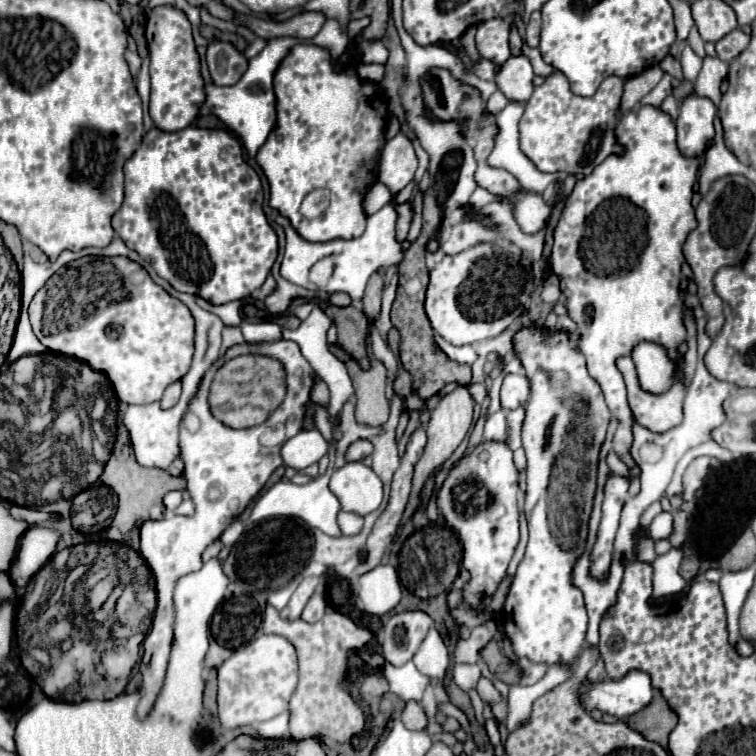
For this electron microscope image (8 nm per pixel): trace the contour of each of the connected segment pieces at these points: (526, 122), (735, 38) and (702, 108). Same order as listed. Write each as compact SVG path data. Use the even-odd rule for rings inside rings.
M560 71L548 75L544 85L534 89L534 95L526 103L526 111L520 121L520 149L524 155L546 173L566 171L588 175L608 155L622 153L622 147L616 145L614 137L622 85L624 79L606 77L592 97L578 97L570 91L568 79Z
M738 27L716 43L716 55L728 63L748 47L748 41L750 41L750 35Z
M696 93L682 101L676 127L678 127L678 147L688 157L702 157L708 141L714 137L714 115L716 107L708 97Z

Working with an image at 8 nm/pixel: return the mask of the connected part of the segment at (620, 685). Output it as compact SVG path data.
M630 671L620 681L600 681L588 685L582 683L580 699L586 711L600 709L614 717L630 717L644 709L650 701L650 677L642 671Z

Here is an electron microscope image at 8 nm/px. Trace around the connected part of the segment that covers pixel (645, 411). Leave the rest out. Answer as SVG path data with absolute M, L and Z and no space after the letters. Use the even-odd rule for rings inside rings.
M620 357L616 361L616 367L624 371L628 403L636 423L650 429L652 433L666 433L666 429L672 429L674 425L682 423L682 401L684 401L682 379L668 393L652 395L640 389L632 357Z

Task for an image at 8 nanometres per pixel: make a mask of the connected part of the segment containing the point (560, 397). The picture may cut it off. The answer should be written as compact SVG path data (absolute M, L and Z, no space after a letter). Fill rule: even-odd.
M528 325L514 335L512 345L530 381L530 399L524 405L526 417L522 423L522 443L528 457L528 467L526 467L528 487L526 487L524 511L528 519L530 539L526 545L526 555L514 575L514 583L510 585L506 605L502 611L502 621L518 657L526 655L530 661L536 663L544 661L548 665L554 663L572 665L582 649L584 633L588 627L584 597L582 591L572 583L572 571L578 557L582 557L582 553L586 551L588 521L596 495L598 457L612 415L602 397L600 385L586 371L582 353L570 345L568 333L538 325Z

